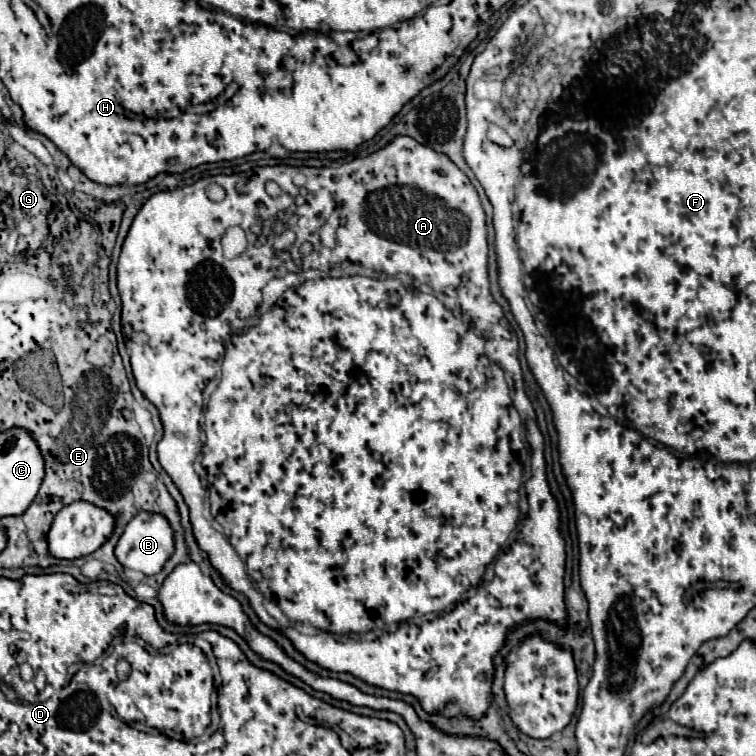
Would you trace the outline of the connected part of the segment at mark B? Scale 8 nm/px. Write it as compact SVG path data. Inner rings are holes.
M140 512L134 520L130 520L114 548L114 556L122 566L138 570L146 576L158 574L172 552L174 552L174 532L168 520L160 514L150 514L150 512Z

